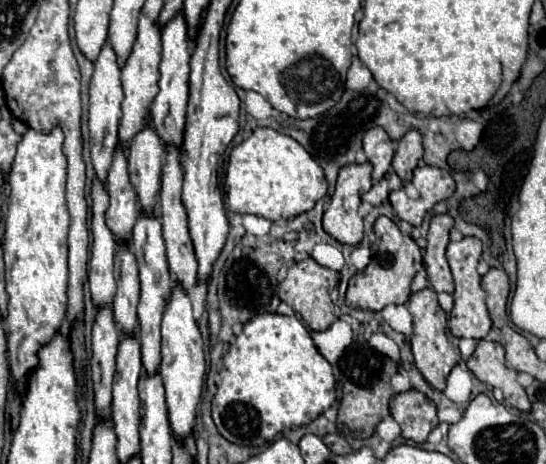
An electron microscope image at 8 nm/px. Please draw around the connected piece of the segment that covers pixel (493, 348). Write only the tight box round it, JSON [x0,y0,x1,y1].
[466,340,530,412]

